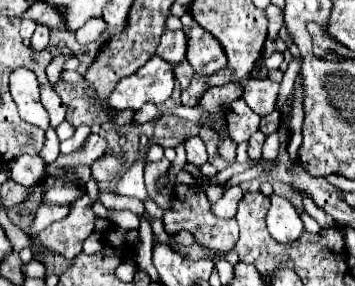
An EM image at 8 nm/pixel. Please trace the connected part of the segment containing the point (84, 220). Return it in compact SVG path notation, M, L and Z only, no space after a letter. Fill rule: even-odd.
M82 196L70 204L70 214L42 230L38 240L48 250L58 252L66 260L74 260L82 252L84 238L94 232L94 220L96 216L92 212L92 200Z

